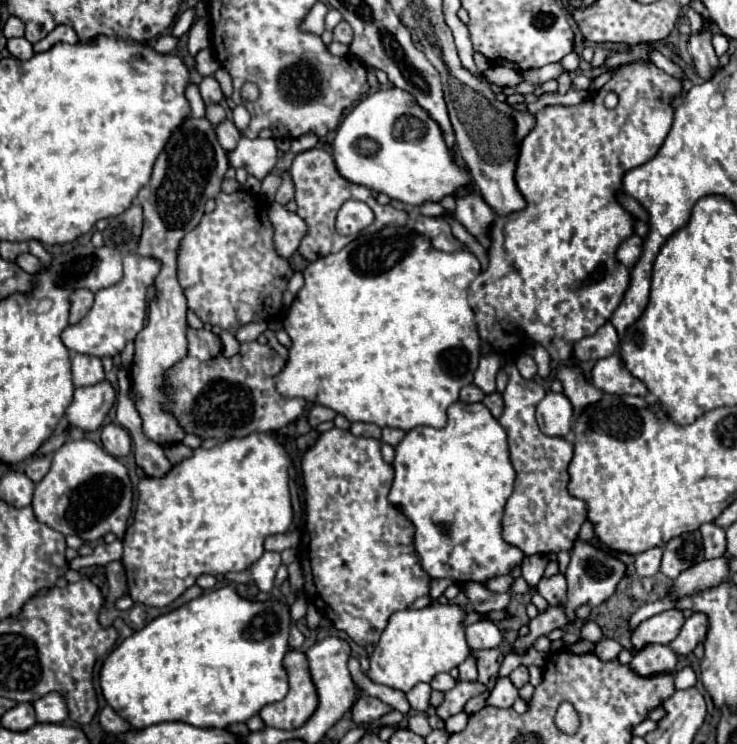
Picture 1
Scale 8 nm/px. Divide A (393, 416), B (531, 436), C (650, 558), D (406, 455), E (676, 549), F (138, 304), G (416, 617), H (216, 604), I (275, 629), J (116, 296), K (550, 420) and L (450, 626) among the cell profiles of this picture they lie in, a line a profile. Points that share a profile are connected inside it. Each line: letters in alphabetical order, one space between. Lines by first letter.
A
B
C
D
E
F J
G L
H I
K

